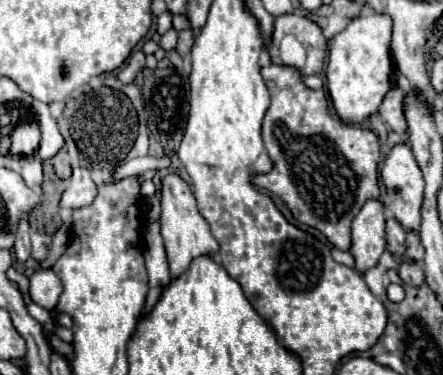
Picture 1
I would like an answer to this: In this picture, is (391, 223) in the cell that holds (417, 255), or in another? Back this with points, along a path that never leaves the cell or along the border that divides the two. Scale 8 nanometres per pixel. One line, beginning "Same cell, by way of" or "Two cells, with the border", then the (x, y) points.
Two cells, with the border (402, 258), (404, 256), (404, 253), (406, 252), (405, 240), (407, 231)

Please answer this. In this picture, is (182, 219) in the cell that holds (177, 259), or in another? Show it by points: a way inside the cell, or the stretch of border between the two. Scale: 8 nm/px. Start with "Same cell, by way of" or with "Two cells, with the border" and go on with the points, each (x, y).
Same cell, by way of (181, 255)

